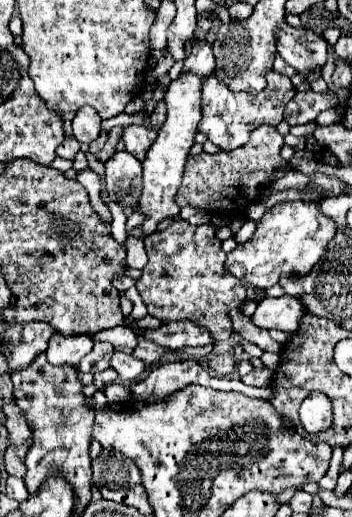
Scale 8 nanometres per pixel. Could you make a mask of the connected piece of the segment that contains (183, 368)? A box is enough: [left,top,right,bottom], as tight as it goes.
[132,360,274,403]

